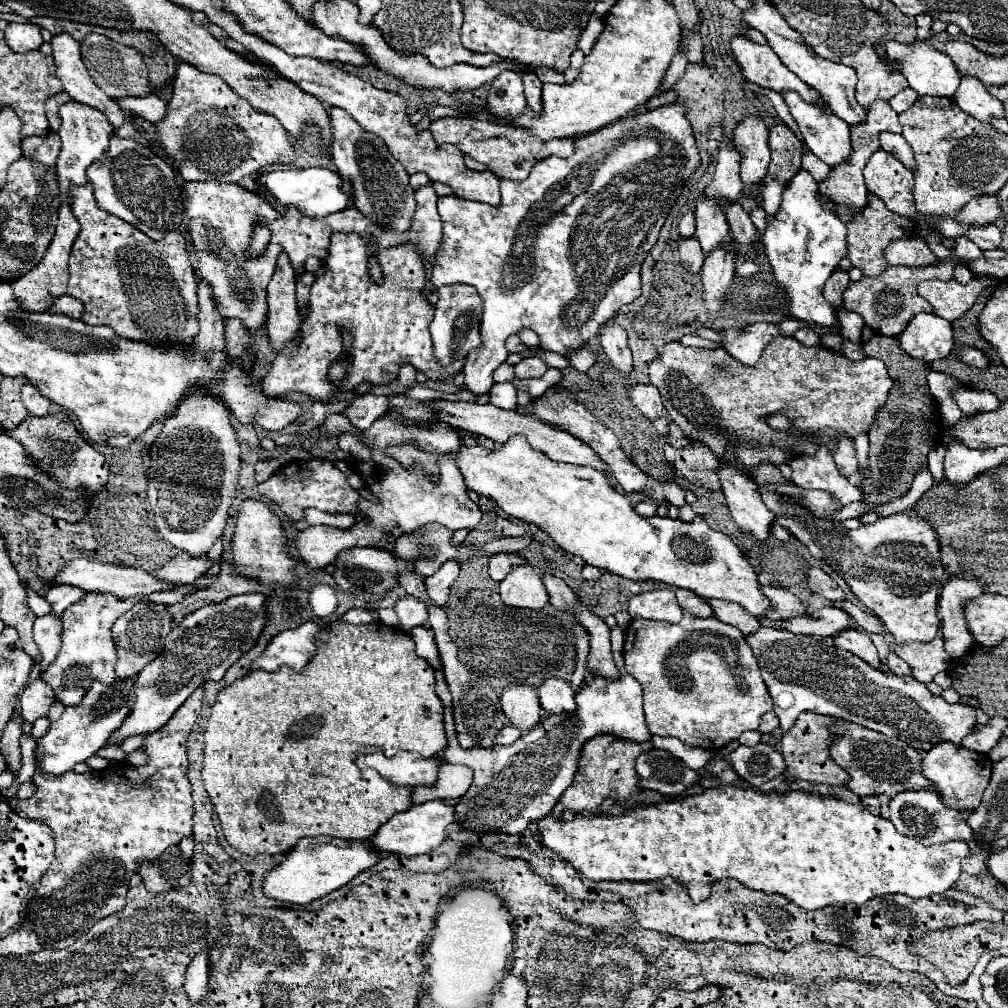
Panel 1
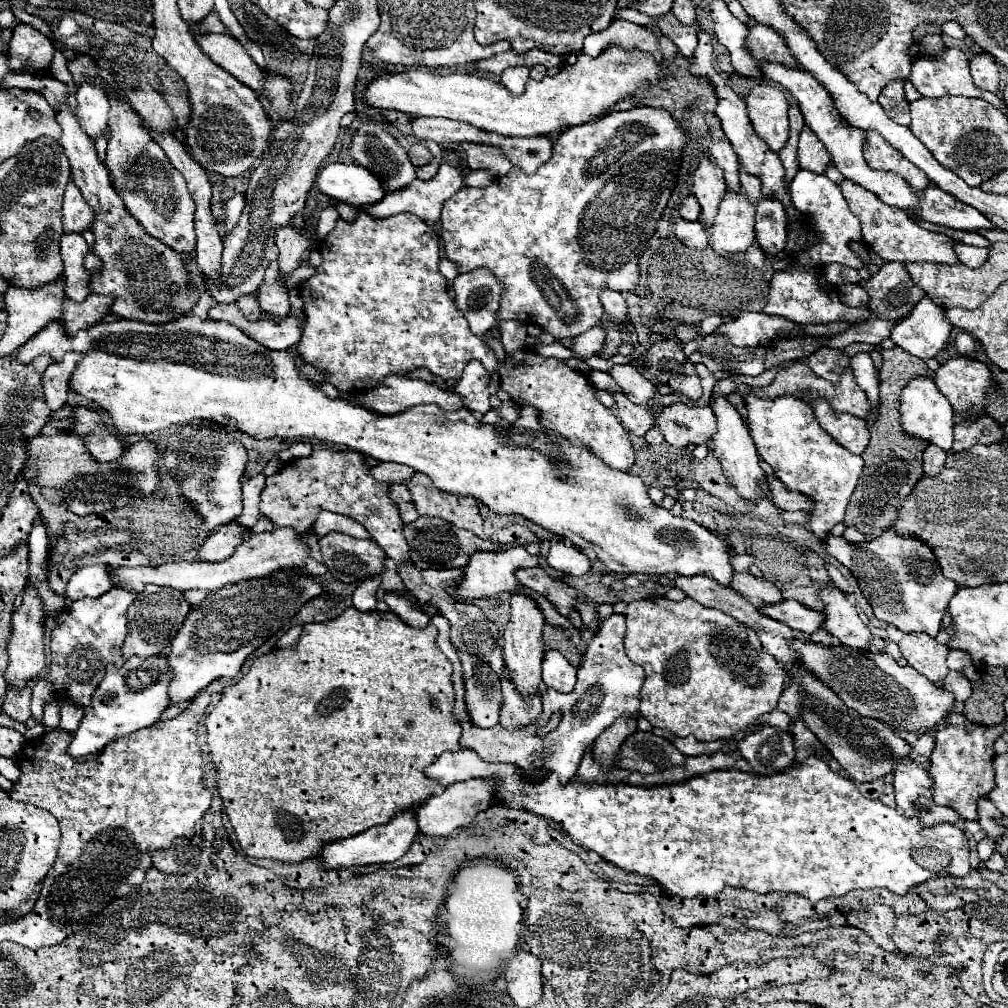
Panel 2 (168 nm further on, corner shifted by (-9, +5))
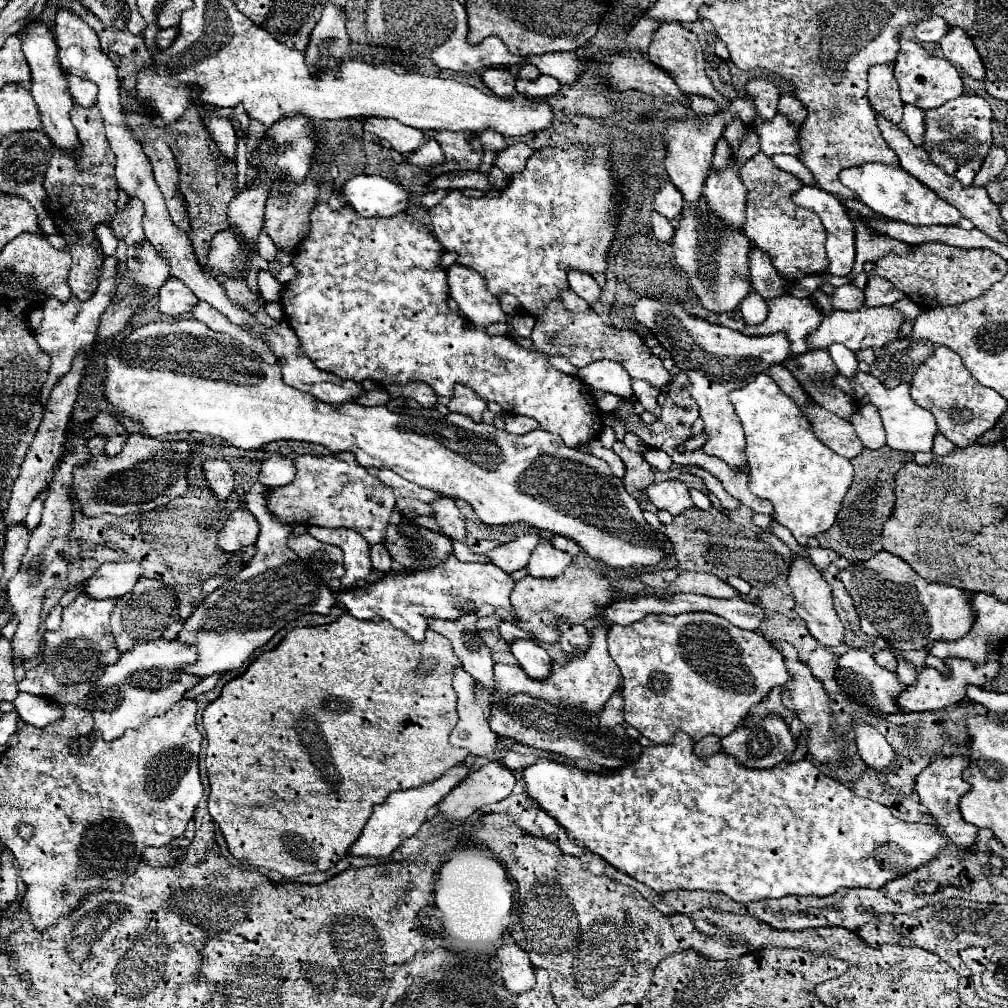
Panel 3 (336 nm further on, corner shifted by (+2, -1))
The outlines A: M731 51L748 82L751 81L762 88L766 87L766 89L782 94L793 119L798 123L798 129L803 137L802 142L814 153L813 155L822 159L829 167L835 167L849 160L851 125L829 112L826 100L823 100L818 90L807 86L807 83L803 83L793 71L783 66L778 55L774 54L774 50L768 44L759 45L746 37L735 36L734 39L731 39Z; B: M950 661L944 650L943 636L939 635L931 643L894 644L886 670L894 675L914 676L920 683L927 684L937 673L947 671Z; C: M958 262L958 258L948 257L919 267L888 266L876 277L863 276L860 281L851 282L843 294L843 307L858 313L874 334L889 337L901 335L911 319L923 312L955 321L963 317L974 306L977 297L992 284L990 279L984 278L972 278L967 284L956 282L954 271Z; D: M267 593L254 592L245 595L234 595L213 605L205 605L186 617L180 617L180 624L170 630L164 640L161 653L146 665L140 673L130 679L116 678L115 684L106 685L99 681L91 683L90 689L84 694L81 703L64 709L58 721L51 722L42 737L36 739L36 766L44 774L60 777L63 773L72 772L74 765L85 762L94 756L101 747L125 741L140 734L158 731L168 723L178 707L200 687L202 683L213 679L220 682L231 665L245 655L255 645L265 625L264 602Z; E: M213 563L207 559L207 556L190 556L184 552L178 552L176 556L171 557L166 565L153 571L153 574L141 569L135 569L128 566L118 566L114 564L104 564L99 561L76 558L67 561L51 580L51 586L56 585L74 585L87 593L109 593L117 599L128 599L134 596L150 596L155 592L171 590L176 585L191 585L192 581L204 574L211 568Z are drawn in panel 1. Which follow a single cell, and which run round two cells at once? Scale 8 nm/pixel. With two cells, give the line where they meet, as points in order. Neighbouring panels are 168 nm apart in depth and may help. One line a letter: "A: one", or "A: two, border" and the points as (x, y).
A: two, border (782, 94), (789, 90), (795, 91), (806, 102), (827, 110)
B: two, border (891, 651), (904, 661), (913, 675)
C: two, border (953, 279), (925, 279), (916, 287), (917, 292), (935, 313)
D: two, border (135, 677), (132, 685), (134, 702), (121, 725), (106, 740), (107, 743)
E: two, border (153, 575), (160, 579), (166, 579), (175, 585)

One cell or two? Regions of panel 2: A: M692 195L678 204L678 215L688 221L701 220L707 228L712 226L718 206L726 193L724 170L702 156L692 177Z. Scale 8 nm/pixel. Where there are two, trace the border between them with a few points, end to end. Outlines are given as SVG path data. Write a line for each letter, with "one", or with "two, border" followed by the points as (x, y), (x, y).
A: two, border (694, 194), (700, 206), (699, 216), (701, 219)

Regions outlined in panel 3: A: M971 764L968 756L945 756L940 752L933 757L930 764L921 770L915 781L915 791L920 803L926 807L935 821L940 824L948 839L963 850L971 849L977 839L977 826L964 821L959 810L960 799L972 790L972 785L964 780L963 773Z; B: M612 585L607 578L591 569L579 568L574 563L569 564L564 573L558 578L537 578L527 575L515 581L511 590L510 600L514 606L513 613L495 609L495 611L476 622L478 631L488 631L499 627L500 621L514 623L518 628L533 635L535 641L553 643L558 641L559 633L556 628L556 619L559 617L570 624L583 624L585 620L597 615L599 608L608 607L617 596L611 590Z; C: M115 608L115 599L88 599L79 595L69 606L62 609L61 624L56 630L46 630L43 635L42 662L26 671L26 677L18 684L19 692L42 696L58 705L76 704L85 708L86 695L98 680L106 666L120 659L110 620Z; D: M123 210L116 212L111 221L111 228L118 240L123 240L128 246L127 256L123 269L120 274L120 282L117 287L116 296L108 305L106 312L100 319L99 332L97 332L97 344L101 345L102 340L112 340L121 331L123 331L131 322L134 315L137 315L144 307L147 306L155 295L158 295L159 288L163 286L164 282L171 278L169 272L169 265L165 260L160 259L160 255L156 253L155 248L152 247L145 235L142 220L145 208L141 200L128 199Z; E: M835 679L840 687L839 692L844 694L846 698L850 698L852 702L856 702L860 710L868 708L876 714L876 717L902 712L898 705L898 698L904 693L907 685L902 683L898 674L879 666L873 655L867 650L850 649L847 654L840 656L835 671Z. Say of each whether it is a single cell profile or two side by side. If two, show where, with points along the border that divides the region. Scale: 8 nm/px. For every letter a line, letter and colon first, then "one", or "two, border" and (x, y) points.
A: one
B: one
C: one
D: one
E: one

